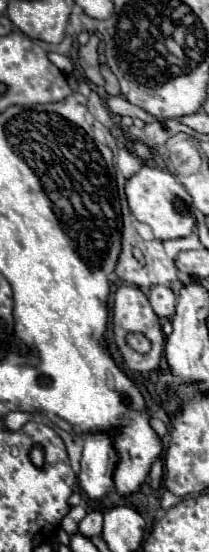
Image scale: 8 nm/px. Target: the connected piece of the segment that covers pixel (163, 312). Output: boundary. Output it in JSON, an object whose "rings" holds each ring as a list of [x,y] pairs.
{"rings":[[[152,286],[150,290],[150,304],[154,312],[160,318],[170,318],[174,316],[174,306],[176,306],[176,296],[168,286]]]}

